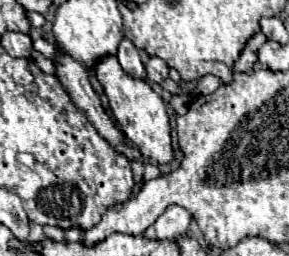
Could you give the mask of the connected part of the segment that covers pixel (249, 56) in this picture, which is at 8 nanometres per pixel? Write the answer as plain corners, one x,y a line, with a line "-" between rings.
262,32
254,34
254,36
246,42
240,58
234,62
234,72
250,72
250,70
254,68
254,64
258,62
256,52
258,52
258,48
260,48
264,42
266,42
266,36
264,36

